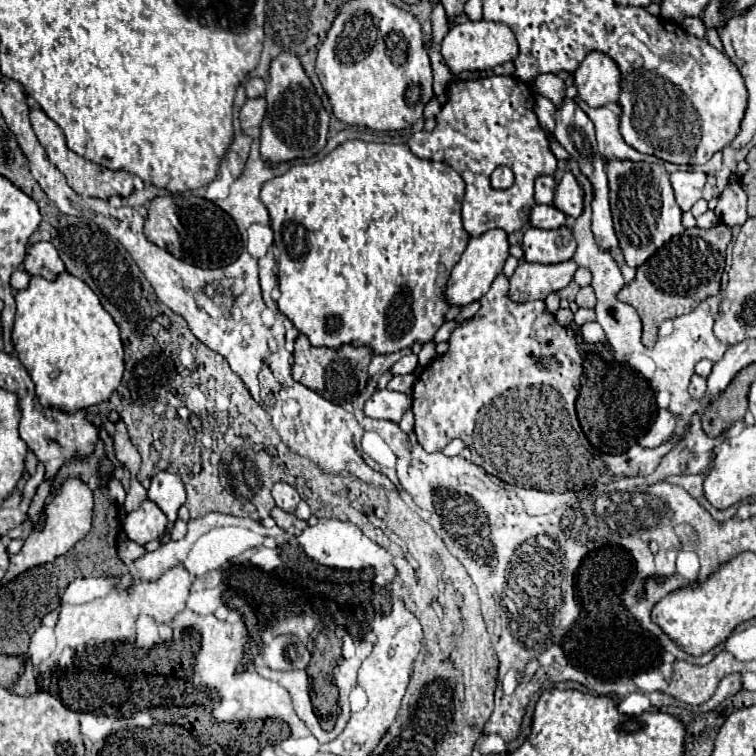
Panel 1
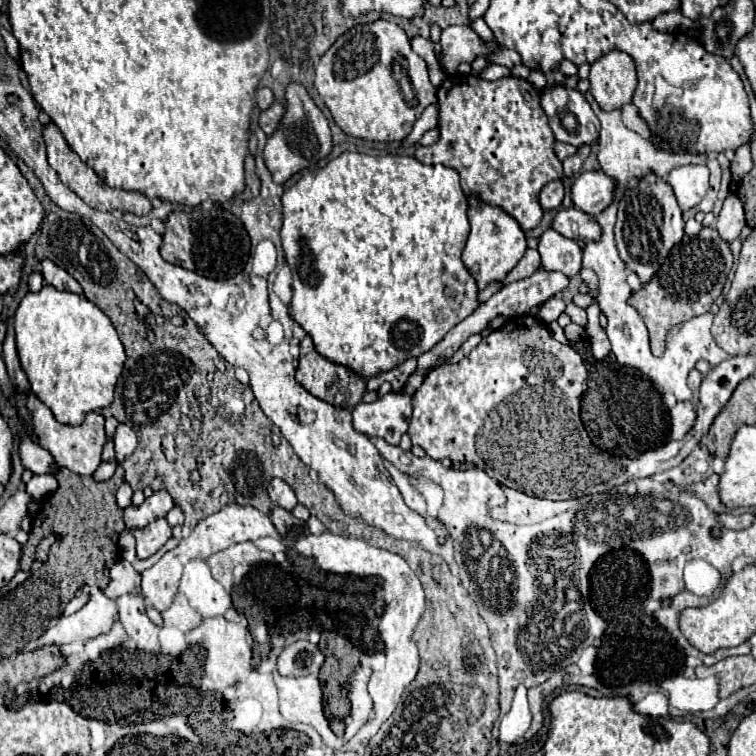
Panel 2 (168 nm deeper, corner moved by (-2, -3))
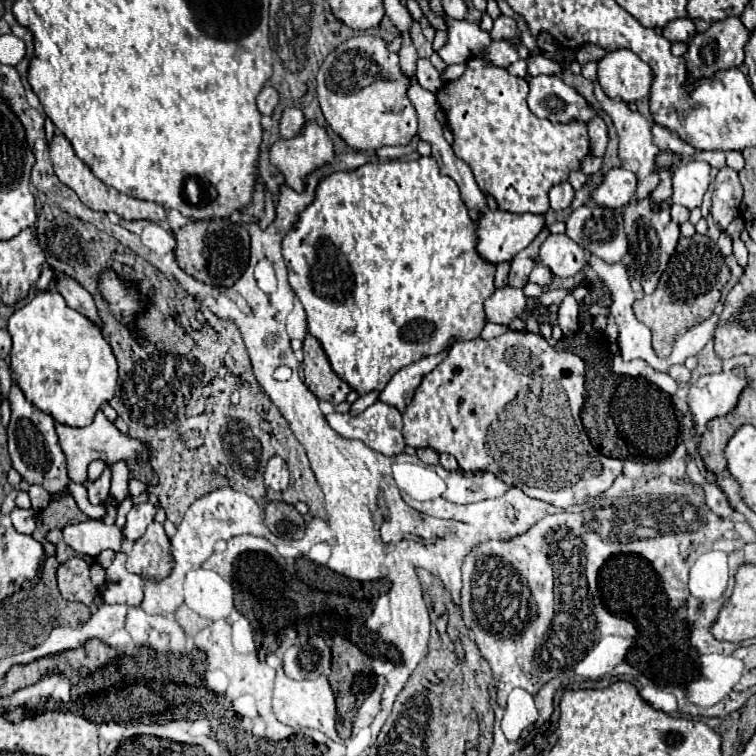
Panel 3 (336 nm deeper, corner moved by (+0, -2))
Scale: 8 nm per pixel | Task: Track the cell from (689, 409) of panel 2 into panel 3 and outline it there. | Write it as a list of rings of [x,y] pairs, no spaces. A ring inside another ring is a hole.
[[[719,373],[701,377],[687,395],[687,413],[699,427],[707,425],[711,419],[727,415],[735,405],[747,379],[741,373]]]

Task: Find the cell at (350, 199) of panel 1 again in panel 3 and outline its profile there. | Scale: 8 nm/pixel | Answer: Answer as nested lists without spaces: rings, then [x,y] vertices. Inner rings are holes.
[[[419,157],[417,161],[385,161],[385,163],[365,163],[353,171],[333,171],[331,175],[323,177],[315,189],[315,199],[307,205],[301,213],[293,229],[281,241],[281,253],[285,265],[289,269],[289,285],[293,287],[295,295],[305,307],[307,313],[307,329],[311,337],[315,337],[333,371],[347,381],[353,389],[361,395],[369,391],[381,391],[391,381],[391,377],[407,367],[413,361],[419,361],[427,355],[435,355],[441,351],[453,337],[459,339],[475,339],[485,325],[483,317],[483,301],[493,295],[493,277],[495,265],[485,263],[475,251],[475,223],[467,215],[467,207],[461,201],[457,183],[439,171],[439,165],[433,157]]]

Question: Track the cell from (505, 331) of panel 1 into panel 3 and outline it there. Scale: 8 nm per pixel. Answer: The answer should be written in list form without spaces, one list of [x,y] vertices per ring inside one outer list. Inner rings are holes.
[[[507,331],[495,339],[491,339],[489,343],[485,341],[461,341],[453,347],[453,351],[449,351],[449,357],[439,363],[429,375],[425,375],[425,379],[421,381],[421,385],[415,391],[413,401],[405,407],[403,411],[403,435],[407,435],[405,443],[411,447],[431,447],[437,453],[449,453],[457,459],[459,467],[463,471],[491,471],[497,479],[501,479],[507,485],[513,485],[517,489],[521,489],[525,495],[547,501],[555,507],[569,507],[569,505],[579,505],[585,503],[587,499],[597,497],[599,493],[603,493],[605,489],[609,489],[613,485],[613,481],[623,475],[623,461],[621,459],[613,459],[613,457],[605,457],[601,455],[589,441],[583,425],[581,425],[581,407],[583,407],[583,383],[585,383],[585,363],[581,361],[581,357],[567,353],[567,351],[557,351],[555,347],[549,345],[549,341],[543,335],[531,333],[531,331]]]

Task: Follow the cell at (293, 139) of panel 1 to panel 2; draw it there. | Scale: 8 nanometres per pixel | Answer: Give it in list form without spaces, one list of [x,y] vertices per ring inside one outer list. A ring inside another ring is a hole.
[[[289,84],[287,88],[287,110],[285,116],[277,128],[277,132],[267,140],[265,146],[265,164],[269,172],[273,174],[273,180],[277,184],[285,184],[293,174],[317,164],[321,158],[325,158],[331,152],[331,130],[327,124],[327,118],[323,112],[315,106],[315,102],[309,98],[307,90],[301,84]]]

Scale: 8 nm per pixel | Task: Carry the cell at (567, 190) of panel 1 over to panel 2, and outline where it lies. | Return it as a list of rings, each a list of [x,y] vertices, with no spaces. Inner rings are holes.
[[[583,172],[575,178],[571,198],[579,210],[591,216],[599,216],[599,212],[603,212],[613,202],[615,188],[615,180],[611,180],[611,176],[605,172]]]

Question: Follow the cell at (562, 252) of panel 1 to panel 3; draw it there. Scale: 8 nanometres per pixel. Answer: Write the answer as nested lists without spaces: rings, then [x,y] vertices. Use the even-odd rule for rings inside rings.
[[[565,233],[549,235],[539,251],[539,259],[543,265],[547,265],[553,273],[553,277],[573,277],[583,269],[583,253],[585,249],[577,245],[573,239],[569,239]]]

